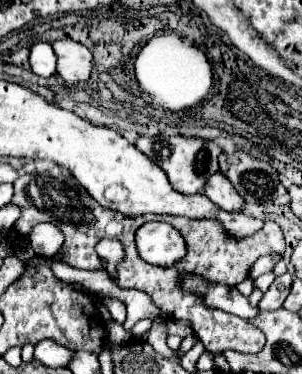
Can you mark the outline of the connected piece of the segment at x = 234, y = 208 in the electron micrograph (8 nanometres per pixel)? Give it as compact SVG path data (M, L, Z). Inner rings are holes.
M216 172L214 176L210 176L210 180L206 182L204 190L206 190L206 196L218 208L222 208L226 212L242 212L244 210L242 196L238 196L238 192L230 184L230 180L226 176L222 176L220 172Z

